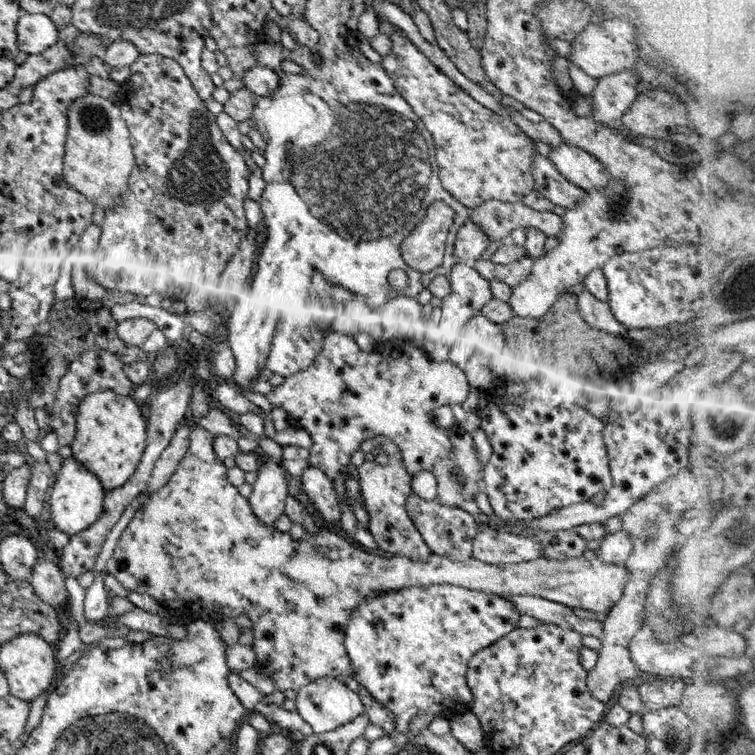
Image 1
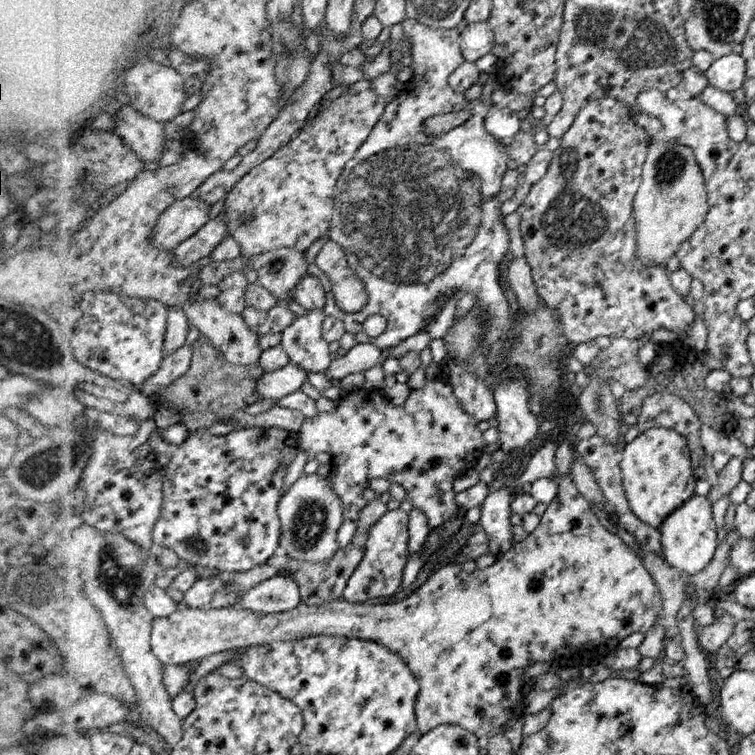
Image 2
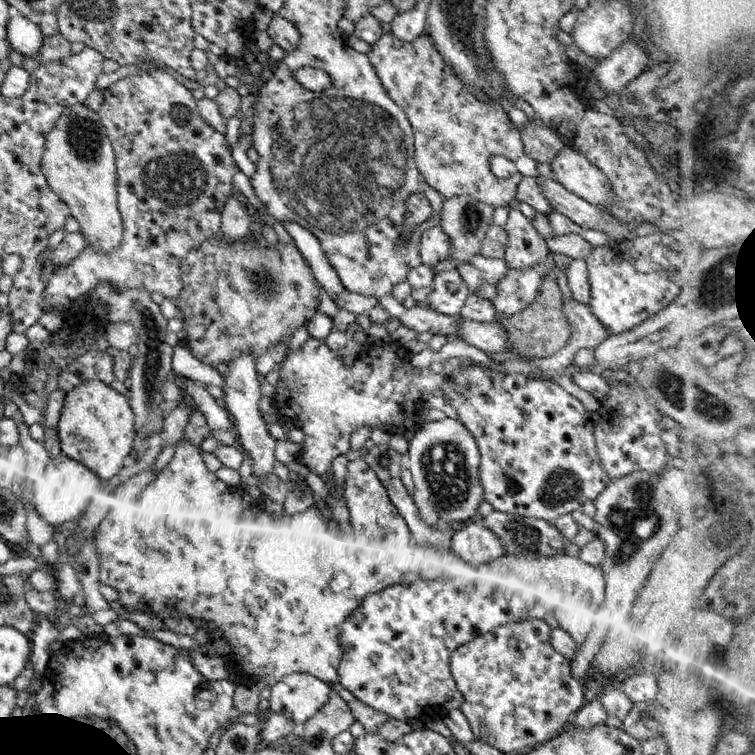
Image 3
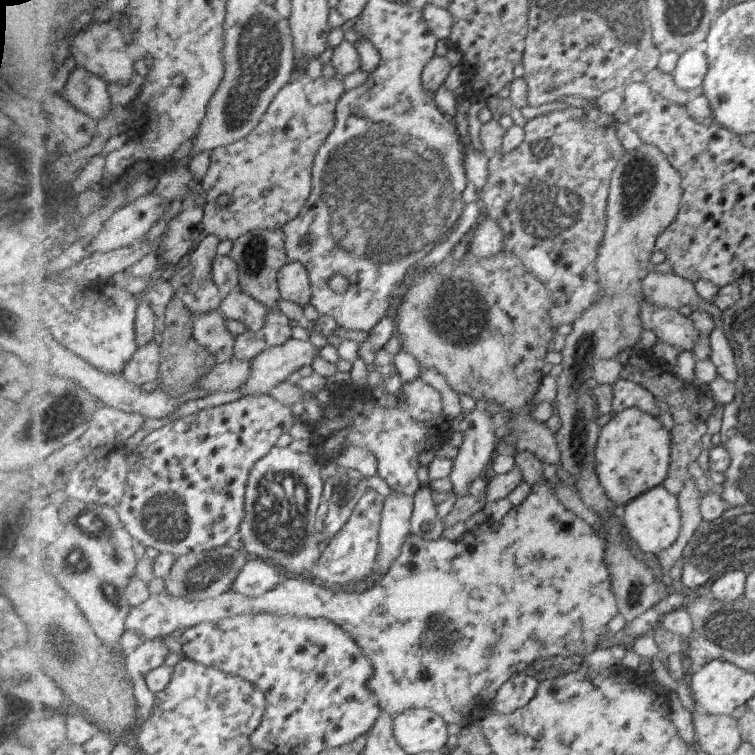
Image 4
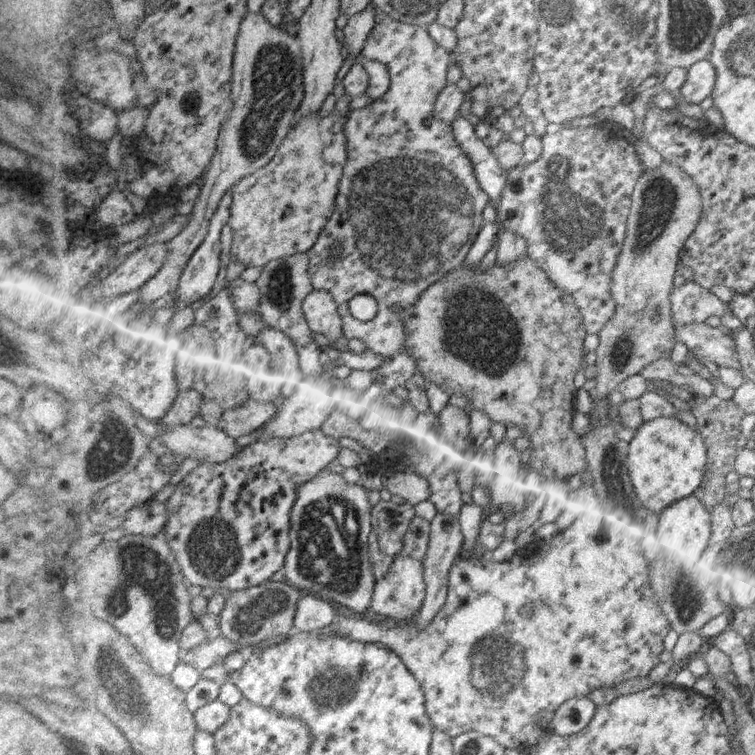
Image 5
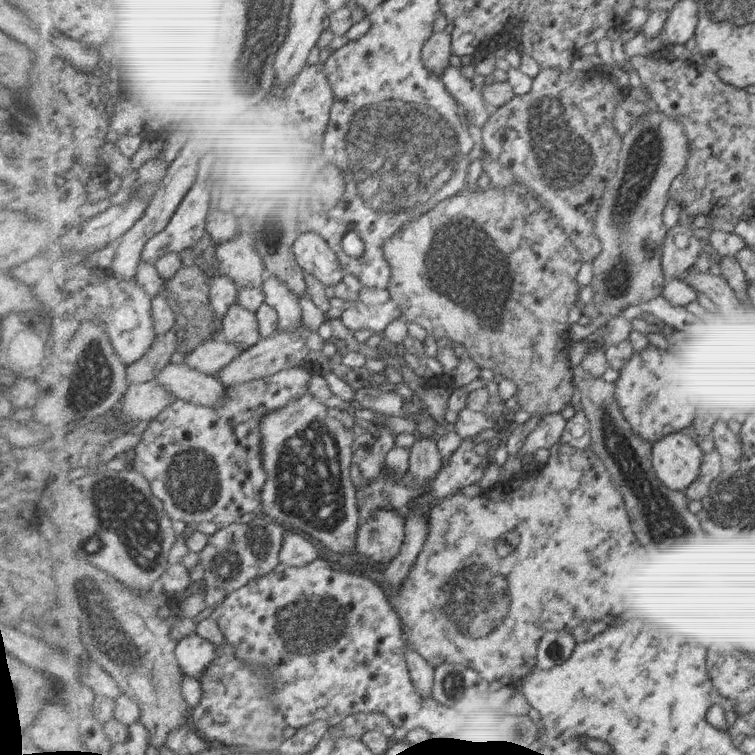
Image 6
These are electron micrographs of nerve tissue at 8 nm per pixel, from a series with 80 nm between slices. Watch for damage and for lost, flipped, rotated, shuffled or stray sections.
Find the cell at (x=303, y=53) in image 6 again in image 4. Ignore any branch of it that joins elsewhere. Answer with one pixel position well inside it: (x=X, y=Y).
(x=309, y=19)

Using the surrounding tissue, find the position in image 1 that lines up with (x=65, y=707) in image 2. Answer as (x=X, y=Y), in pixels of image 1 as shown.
(x=704, y=654)

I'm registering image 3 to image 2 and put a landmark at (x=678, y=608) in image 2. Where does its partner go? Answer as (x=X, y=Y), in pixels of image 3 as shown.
(x=70, y=562)

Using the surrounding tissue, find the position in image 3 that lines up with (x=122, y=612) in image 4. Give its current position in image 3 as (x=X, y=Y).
(x=604, y=576)

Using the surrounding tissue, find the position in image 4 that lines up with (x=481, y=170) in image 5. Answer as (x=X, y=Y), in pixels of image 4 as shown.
(x=461, y=151)

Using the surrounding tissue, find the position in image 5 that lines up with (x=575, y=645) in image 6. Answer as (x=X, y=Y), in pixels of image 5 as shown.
(x=595, y=712)

